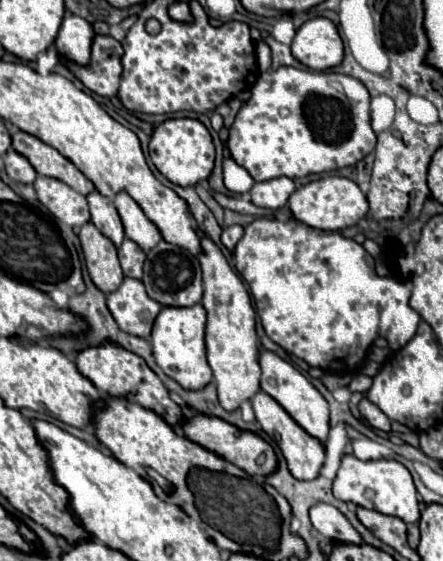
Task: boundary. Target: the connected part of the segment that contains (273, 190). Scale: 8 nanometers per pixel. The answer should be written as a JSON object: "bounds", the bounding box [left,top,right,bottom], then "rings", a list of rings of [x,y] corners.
{"bounds":[249,177,295,211],"rings":[[[277,177],[271,181],[255,183],[253,189],[249,191],[249,195],[251,195],[253,205],[277,211],[287,205],[287,199],[293,191],[295,191],[295,185],[289,177]]]}

